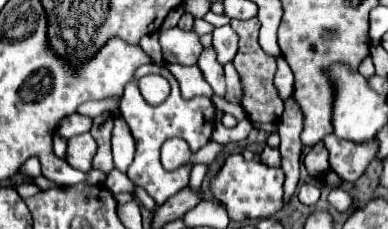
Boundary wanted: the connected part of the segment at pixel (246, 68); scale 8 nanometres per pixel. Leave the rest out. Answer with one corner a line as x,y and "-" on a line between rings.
249,18
249,20
231,20
231,28
239,34
239,50
237,56
233,60
239,78
241,78
241,88
243,88
243,98
241,98
241,108
245,110
245,114
249,116
251,122
277,122
283,114
283,100
279,98
275,86
273,86
273,74
275,74
275,58
265,54
263,48
257,42
257,34
259,34
259,20
257,18

